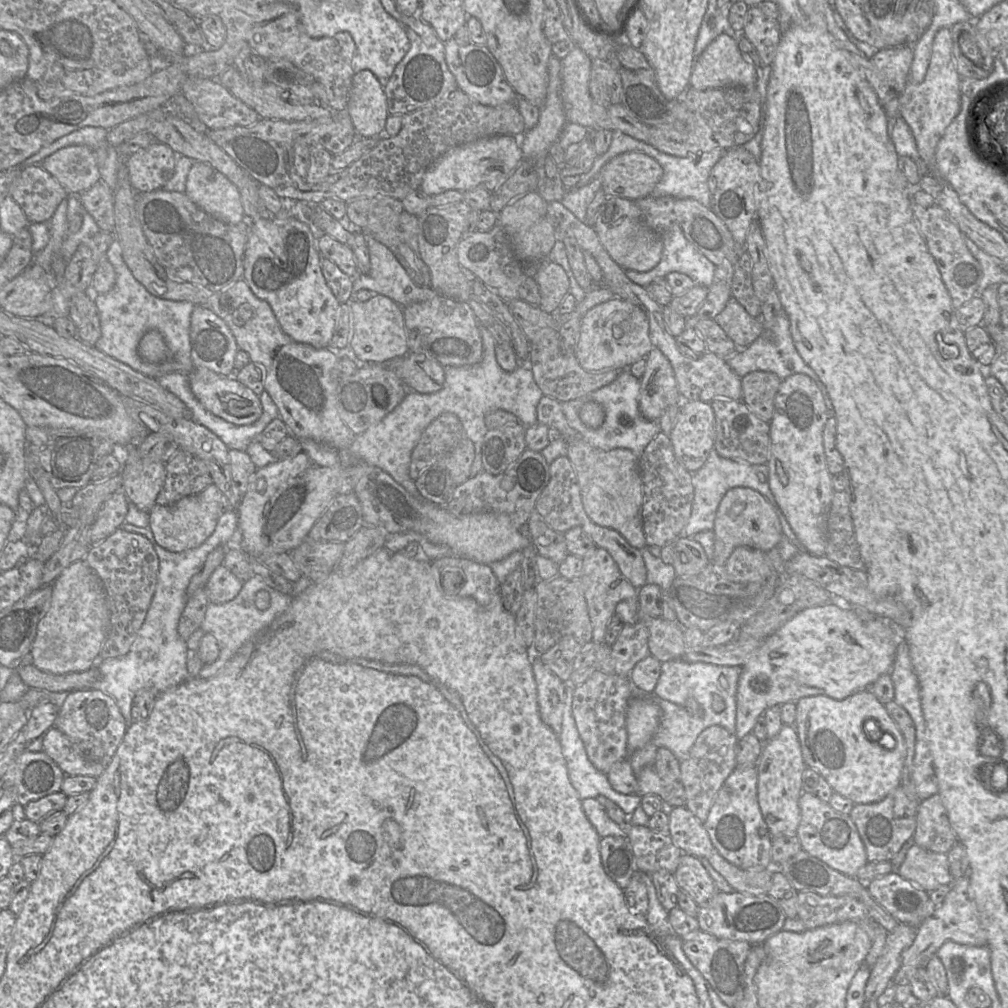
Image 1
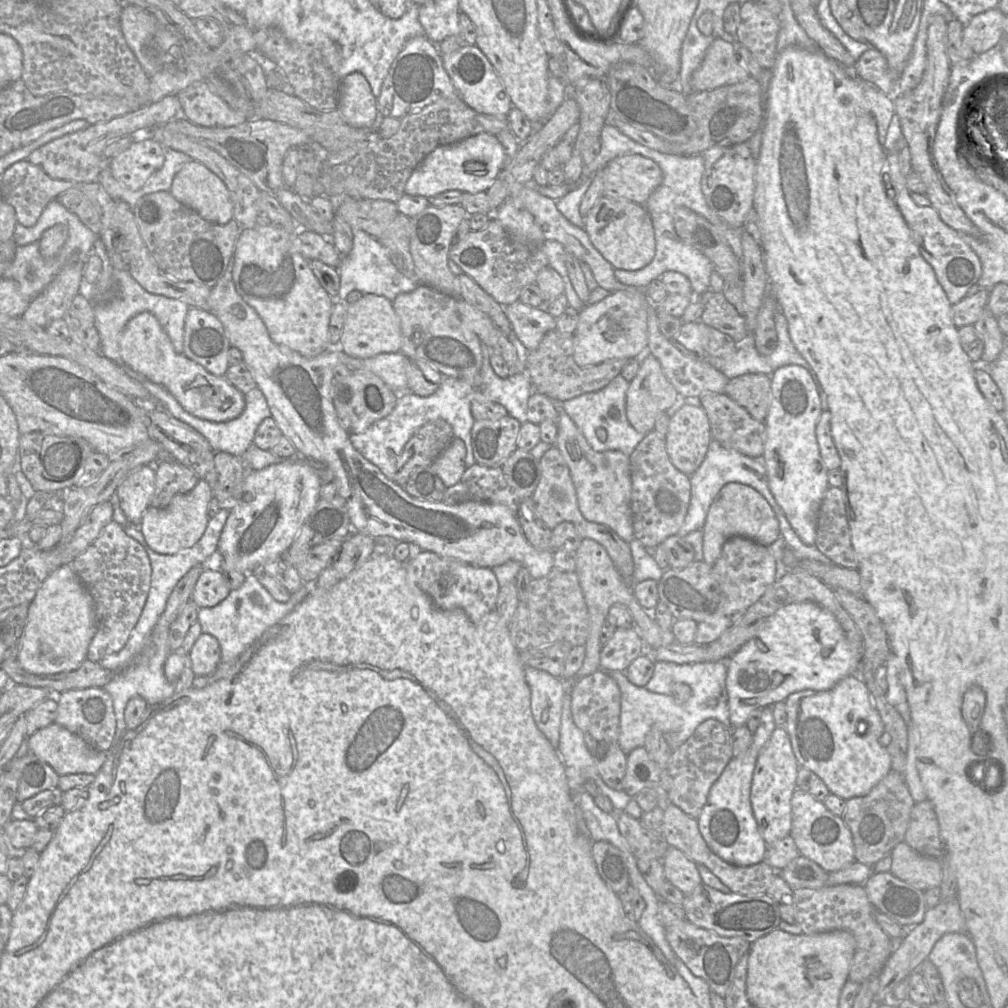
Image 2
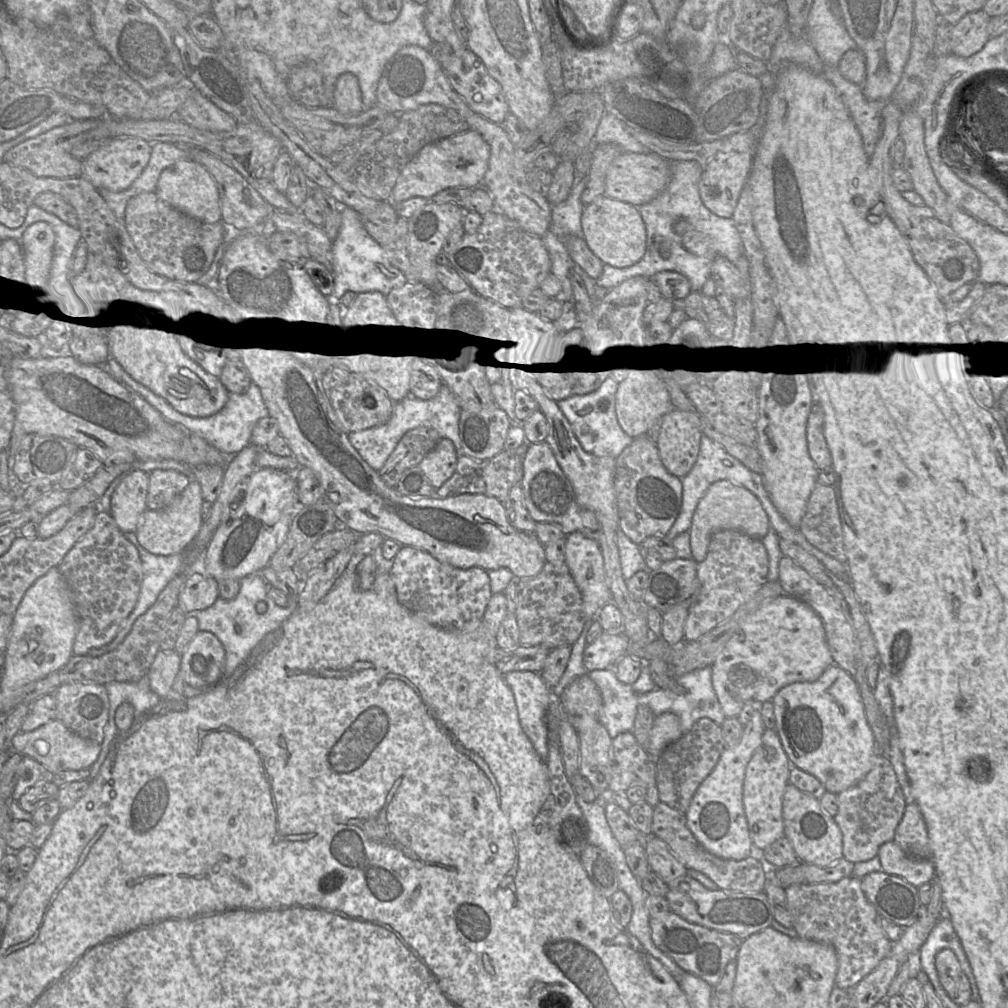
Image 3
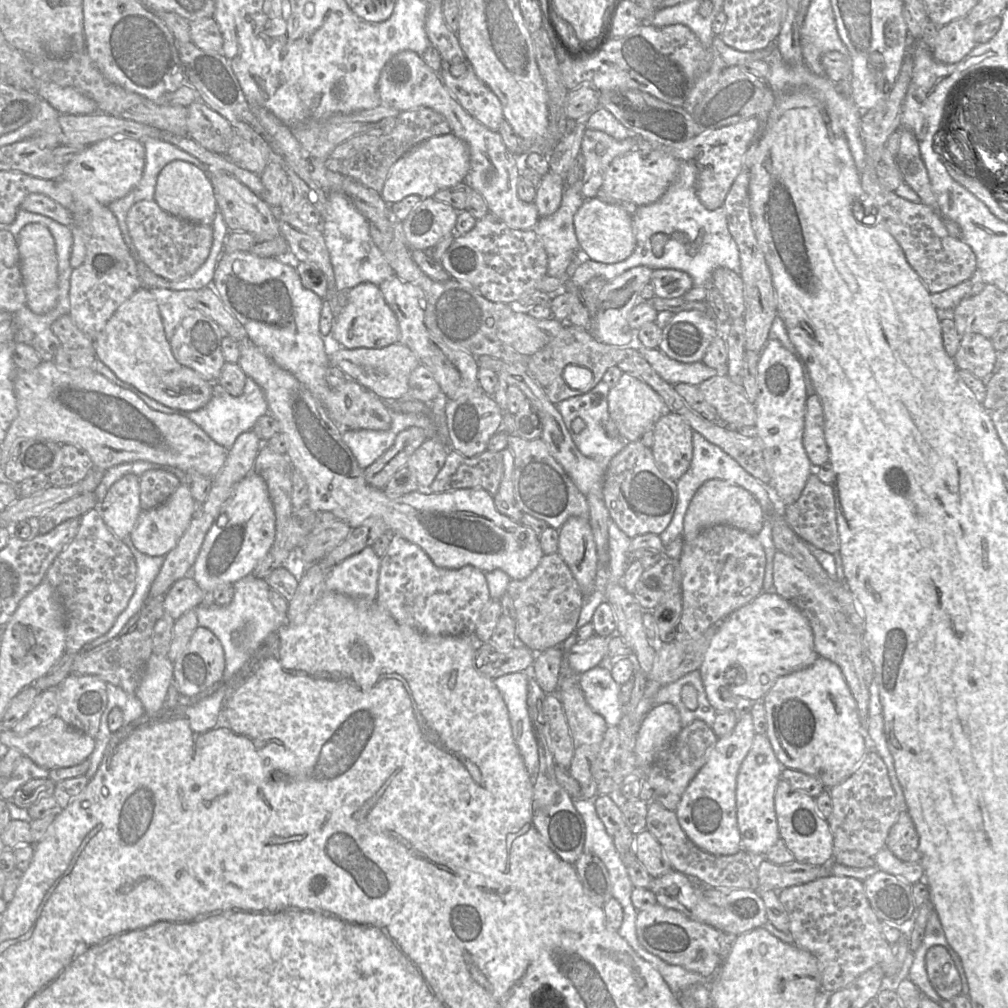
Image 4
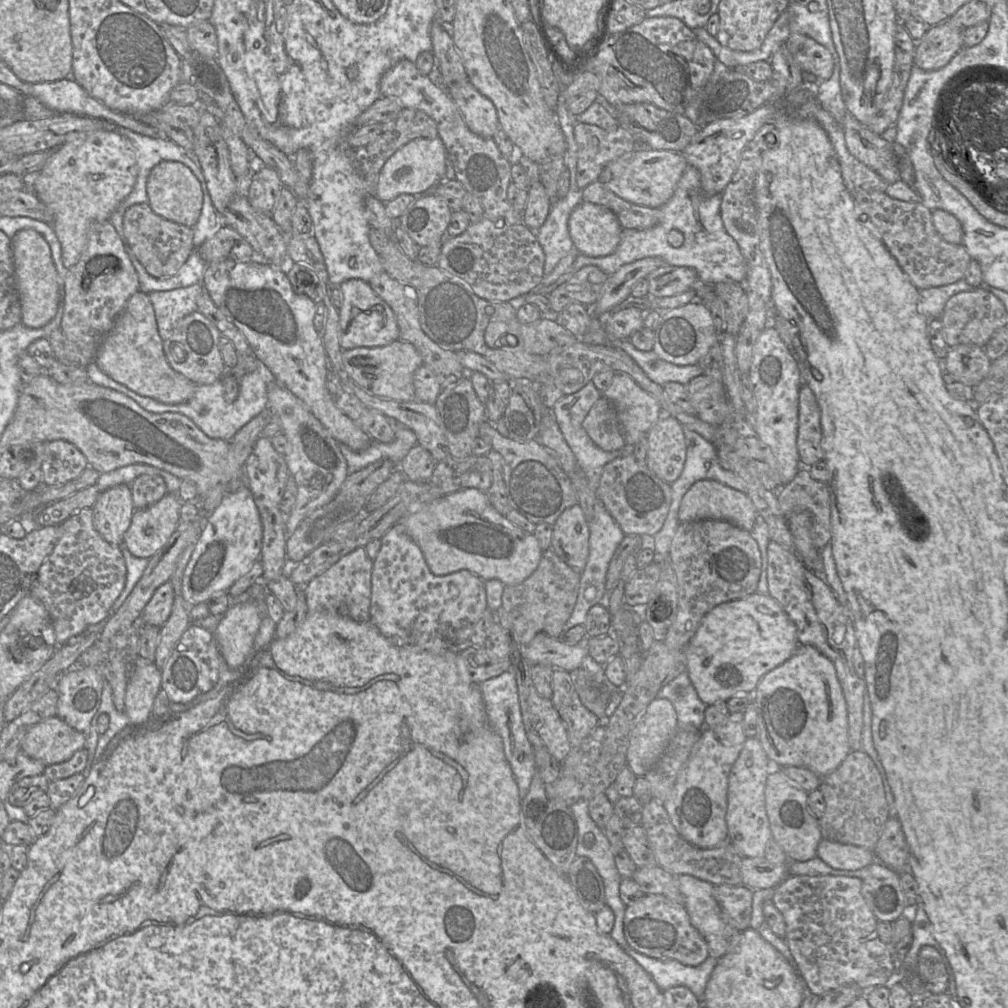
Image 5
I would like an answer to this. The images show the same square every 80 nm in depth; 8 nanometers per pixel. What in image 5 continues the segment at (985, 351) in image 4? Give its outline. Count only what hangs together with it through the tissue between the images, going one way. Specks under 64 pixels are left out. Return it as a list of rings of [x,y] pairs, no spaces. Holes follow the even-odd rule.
[[[959,344],[949,348],[942,366],[956,381],[975,387],[988,374],[992,361],[983,347]]]

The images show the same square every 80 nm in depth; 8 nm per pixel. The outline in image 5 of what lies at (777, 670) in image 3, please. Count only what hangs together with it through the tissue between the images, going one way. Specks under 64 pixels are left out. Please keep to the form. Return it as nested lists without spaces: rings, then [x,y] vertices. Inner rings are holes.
[[[754,593],[719,604],[706,614],[684,648],[686,673],[699,699],[707,706],[717,701],[726,702],[737,693],[753,694],[762,677],[789,659],[798,646],[797,628],[778,602],[768,594]]]

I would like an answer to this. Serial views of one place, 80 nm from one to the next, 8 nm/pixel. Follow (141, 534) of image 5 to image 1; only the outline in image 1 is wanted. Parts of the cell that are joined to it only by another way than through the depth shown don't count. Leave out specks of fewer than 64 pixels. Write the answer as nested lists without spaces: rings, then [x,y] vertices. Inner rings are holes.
[[[214,484],[202,492],[182,498],[169,506],[155,505],[149,512],[149,529],[154,541],[171,552],[182,552],[199,547],[215,530],[223,514],[222,493]]]

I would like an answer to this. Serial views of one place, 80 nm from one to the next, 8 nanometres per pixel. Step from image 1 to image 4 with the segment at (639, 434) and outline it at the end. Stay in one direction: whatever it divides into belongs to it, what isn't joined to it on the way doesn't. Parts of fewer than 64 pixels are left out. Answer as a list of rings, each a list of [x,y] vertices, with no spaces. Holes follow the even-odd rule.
[[[600,381],[589,392],[571,397],[556,404],[556,408],[561,414],[567,430],[569,431],[573,442],[578,450],[586,457],[596,460],[604,466],[607,466],[626,445],[627,442],[621,437],[609,437],[605,431],[605,423],[610,419],[607,397],[610,387],[603,381]],[[582,419],[585,423],[585,428],[577,433],[574,432],[573,421]]]

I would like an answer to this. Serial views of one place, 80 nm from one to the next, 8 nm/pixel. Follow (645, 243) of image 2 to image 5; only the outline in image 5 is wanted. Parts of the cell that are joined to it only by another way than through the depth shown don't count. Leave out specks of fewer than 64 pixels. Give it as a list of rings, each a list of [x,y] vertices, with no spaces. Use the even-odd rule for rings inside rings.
[[[585,201],[571,213],[568,225],[574,247],[580,254],[589,257],[604,257],[613,253],[623,230],[610,209]]]

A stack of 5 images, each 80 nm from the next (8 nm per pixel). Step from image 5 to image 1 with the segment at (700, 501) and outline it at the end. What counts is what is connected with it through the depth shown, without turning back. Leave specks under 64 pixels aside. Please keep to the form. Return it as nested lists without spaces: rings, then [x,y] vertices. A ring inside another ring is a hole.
[[[734,487],[723,496],[717,509],[714,527],[715,538],[713,559],[711,563],[725,565],[725,562],[738,546],[748,546],[764,552],[778,545],[783,537],[779,517],[772,504],[758,491],[747,487]],[[745,504],[745,510],[737,517],[731,517],[730,511],[734,505]]]

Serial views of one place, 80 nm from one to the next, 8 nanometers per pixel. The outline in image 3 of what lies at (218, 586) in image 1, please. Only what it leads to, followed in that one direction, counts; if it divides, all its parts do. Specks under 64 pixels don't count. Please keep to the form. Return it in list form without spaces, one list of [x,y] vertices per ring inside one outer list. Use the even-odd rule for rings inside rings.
[[[191,572],[179,593],[177,608],[189,615],[192,611],[212,606],[218,598],[216,579],[199,572]]]

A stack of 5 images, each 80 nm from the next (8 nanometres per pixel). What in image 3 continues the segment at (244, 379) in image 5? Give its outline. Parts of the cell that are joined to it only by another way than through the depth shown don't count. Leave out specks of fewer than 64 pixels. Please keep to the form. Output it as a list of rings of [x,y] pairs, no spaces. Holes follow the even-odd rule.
[[[109,358],[108,362],[99,367],[102,367],[119,383],[137,393],[165,419],[175,424],[181,424],[226,456],[233,456],[248,446],[251,443],[252,432],[256,423],[261,418],[269,415],[260,388],[254,382],[250,384],[248,391],[244,394],[229,393],[227,403],[218,413],[209,417],[199,418],[184,415],[175,410],[164,398],[156,395],[150,389],[134,380],[114,359]]]

